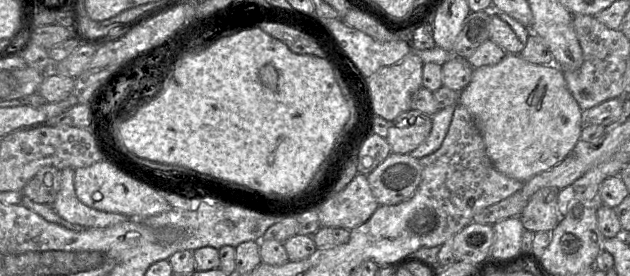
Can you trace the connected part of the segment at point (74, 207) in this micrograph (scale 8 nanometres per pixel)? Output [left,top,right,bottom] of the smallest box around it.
[51,168,137,228]

